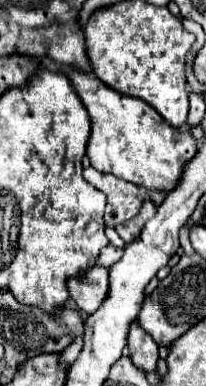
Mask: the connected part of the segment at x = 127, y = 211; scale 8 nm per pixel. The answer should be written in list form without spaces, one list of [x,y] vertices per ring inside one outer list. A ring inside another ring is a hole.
[[[94,167],[84,169],[84,179],[88,183],[92,183],[96,189],[100,189],[102,193],[106,193],[106,197],[108,197],[108,205],[104,211],[106,227],[116,227],[122,221],[128,221],[138,215],[138,211],[144,203],[142,189],[138,189],[136,185],[132,185],[124,179],[104,175],[104,173],[96,171]]]

